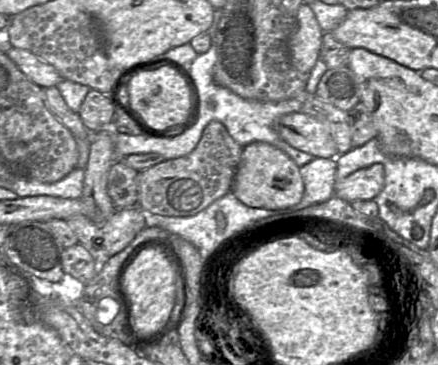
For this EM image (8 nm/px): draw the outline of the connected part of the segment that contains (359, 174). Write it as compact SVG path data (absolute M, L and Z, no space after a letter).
M381 164L359 169L336 183L334 195L348 202L374 200L382 191L385 171Z

